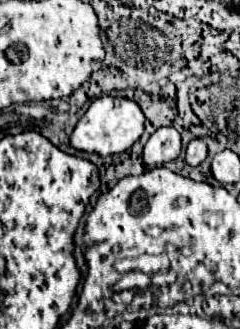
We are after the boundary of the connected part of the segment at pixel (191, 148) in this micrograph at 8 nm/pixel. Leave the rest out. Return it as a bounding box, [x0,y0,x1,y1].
[185,140,207,166]

